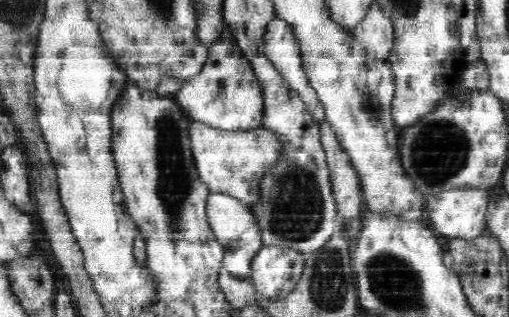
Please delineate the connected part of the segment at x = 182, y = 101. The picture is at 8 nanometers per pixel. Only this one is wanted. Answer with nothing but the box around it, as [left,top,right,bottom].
[172,40,262,132]

